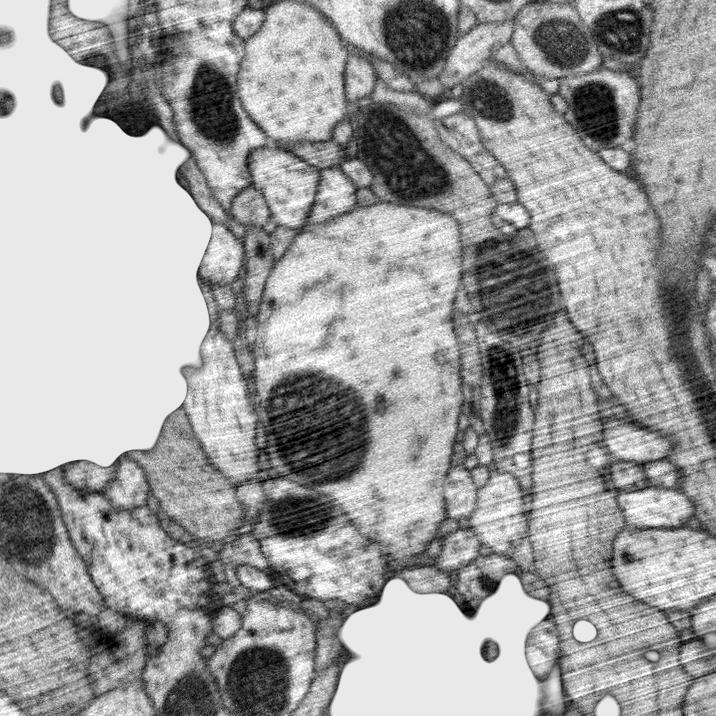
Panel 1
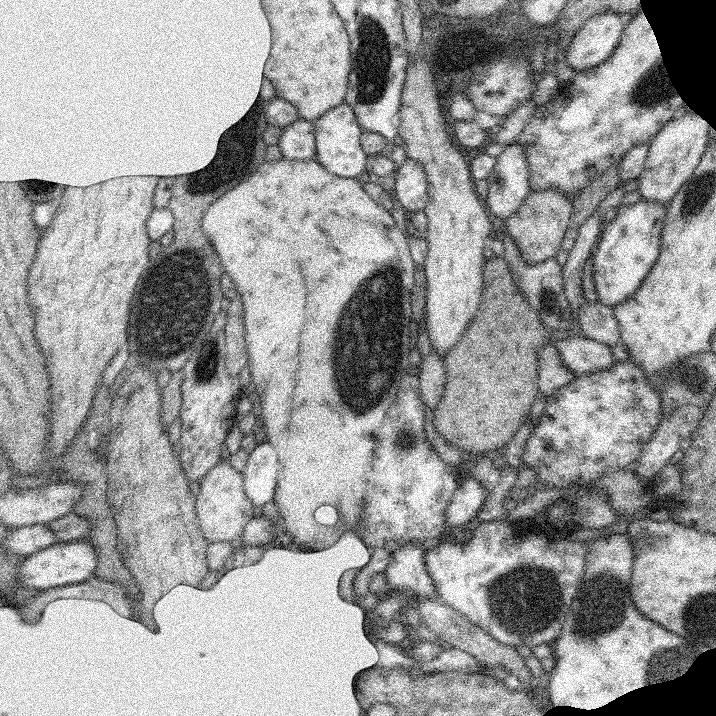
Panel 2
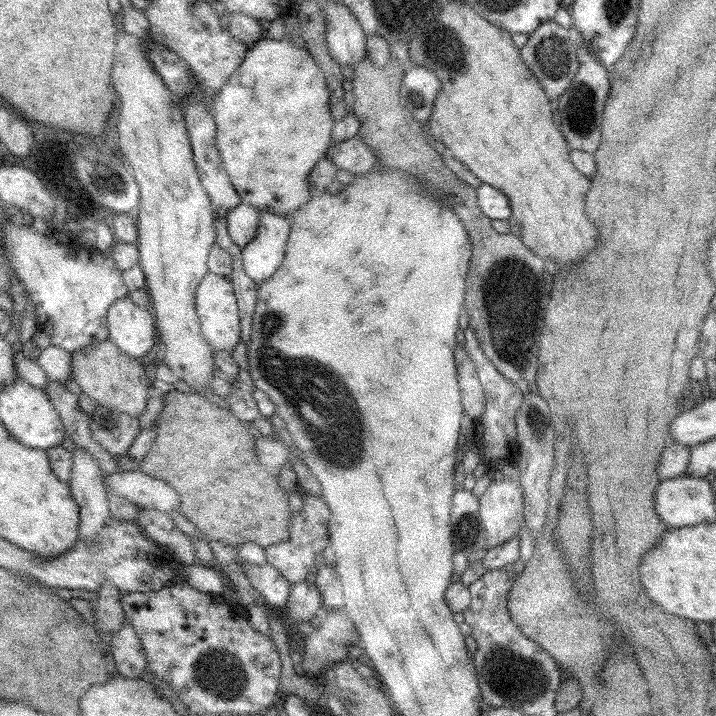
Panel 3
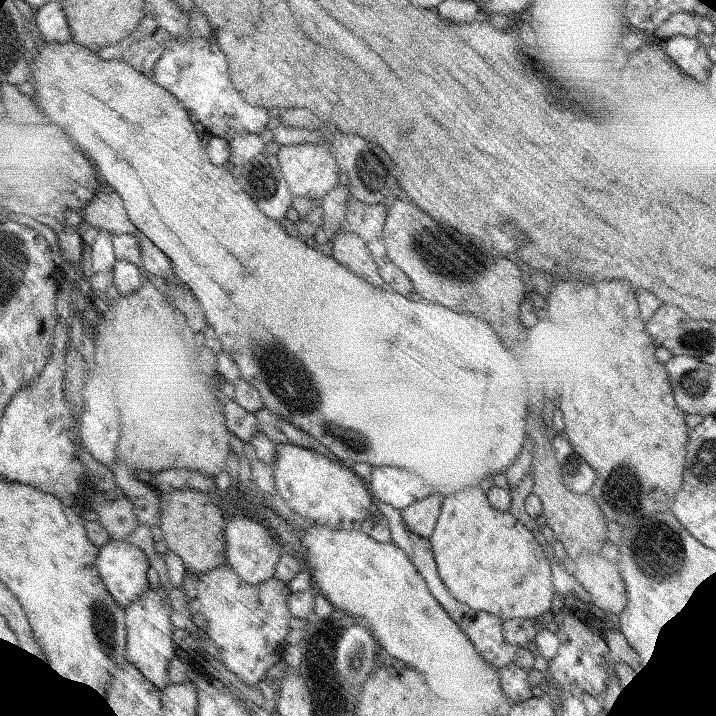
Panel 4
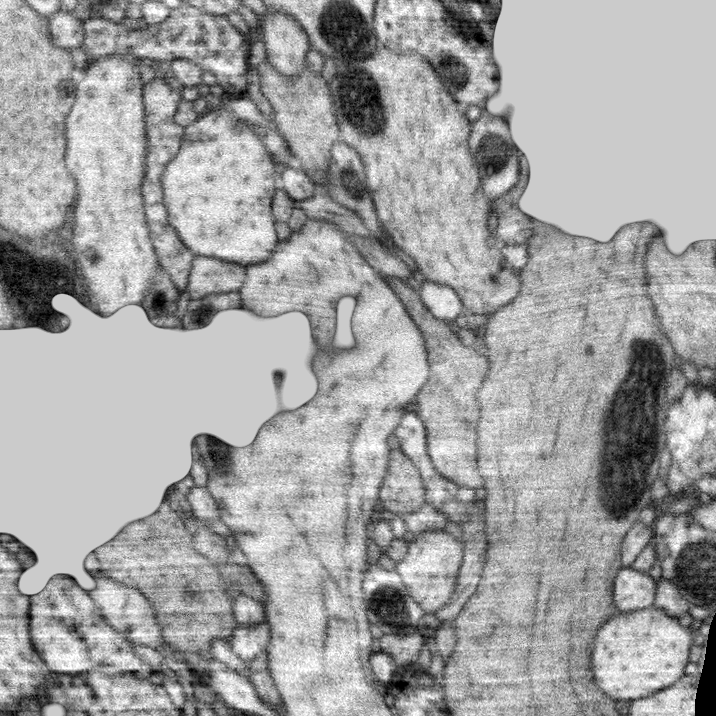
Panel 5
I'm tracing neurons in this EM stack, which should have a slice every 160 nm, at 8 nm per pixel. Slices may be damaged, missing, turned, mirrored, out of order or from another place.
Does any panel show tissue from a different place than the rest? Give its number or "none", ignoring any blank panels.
none

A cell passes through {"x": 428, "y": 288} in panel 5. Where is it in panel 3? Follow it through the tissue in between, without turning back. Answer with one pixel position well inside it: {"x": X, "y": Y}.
{"x": 492, "y": 202}

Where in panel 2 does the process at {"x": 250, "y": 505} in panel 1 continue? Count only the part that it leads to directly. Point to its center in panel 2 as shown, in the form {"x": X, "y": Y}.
{"x": 431, "y": 373}

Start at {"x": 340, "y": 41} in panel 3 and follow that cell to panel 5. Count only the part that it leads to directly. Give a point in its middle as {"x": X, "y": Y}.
{"x": 286, "y": 45}

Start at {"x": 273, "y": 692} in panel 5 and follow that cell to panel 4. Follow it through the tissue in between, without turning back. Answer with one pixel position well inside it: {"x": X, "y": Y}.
{"x": 105, "y": 214}

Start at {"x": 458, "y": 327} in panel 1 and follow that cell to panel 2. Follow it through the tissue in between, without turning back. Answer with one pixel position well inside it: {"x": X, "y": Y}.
{"x": 236, "y": 354}

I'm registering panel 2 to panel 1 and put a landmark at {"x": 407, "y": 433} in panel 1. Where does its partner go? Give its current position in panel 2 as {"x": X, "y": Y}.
{"x": 306, "y": 379}

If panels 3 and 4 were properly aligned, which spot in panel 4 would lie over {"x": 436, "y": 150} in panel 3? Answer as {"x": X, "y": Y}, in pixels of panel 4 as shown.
{"x": 549, "y": 420}

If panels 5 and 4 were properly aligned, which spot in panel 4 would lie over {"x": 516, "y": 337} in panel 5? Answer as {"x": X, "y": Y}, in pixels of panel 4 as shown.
{"x": 566, "y": 257}

